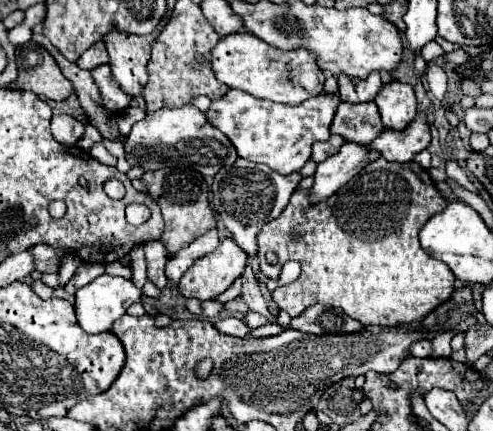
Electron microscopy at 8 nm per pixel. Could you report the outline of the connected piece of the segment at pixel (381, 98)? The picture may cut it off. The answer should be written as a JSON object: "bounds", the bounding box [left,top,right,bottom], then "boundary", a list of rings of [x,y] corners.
{"bounds":[375,82,417,130],"boundary":[[[387,82],[375,98],[385,128],[403,130],[417,114],[415,90],[403,82]]]}

